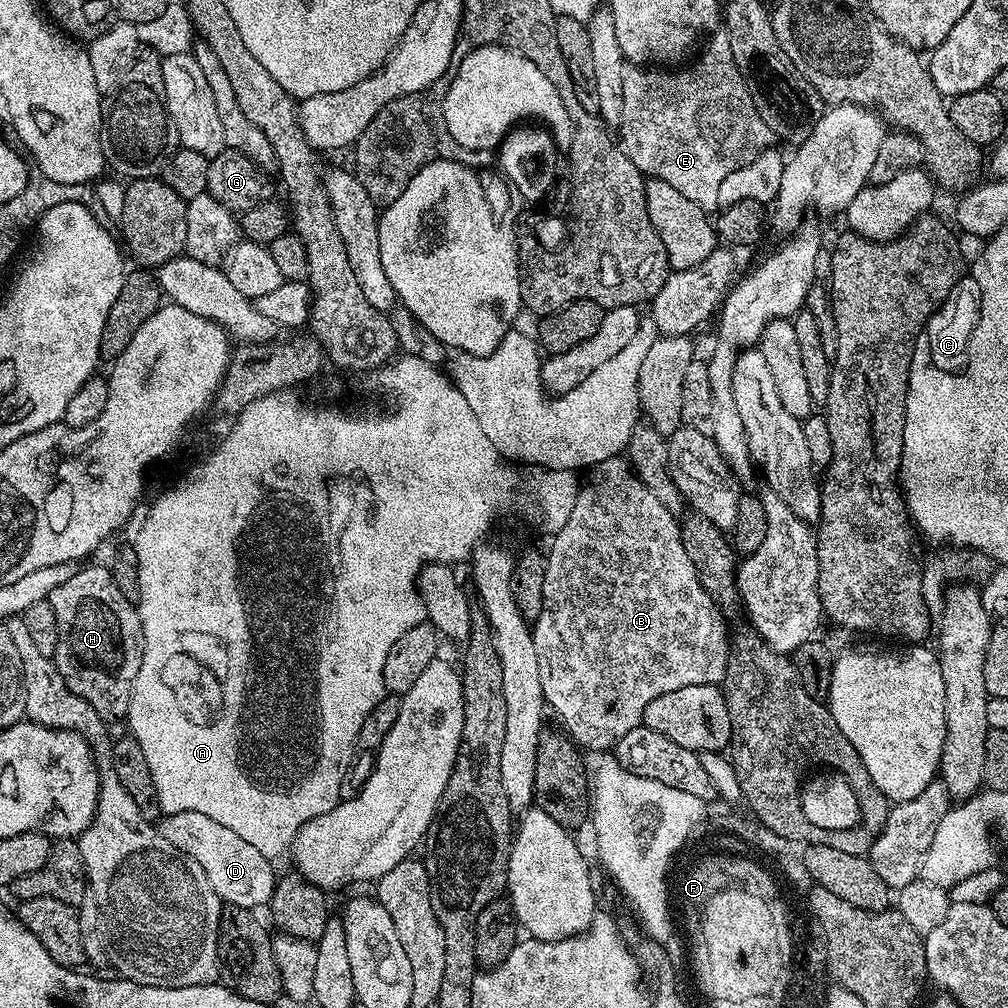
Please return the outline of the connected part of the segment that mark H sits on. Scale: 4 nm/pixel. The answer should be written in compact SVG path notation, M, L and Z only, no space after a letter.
M108 566L102 568L83 568L75 572L58 590L51 594L54 606L54 618L58 618L58 646L54 657L56 668L60 671L70 690L78 694L78 698L86 698L94 710L105 718L111 716L127 717L132 683L138 674L138 666L142 666L142 650L144 649L144 635L140 629L140 614L137 605L128 600L118 590L111 570Z

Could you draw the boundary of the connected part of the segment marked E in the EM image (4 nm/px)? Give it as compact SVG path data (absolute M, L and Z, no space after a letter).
M716 30L707 37L706 43L708 45L705 46L704 53L689 68L684 68L681 72L653 70L651 67L633 63L629 63L625 67L622 74L622 118L618 125L618 143L623 148L626 158L630 158L630 162L634 162L634 166L638 166L638 170L644 173L645 177L655 177L655 179L662 182L670 182L670 186L674 186L674 190L678 190L678 194L684 195L685 198L690 198L690 202L694 202L694 206L712 210L717 207L718 186L722 182L722 178L726 178L726 174L734 174L734 170L752 163L765 150L771 149L774 137L770 126L766 126L766 122L762 122L762 118L750 98L750 90L734 62L734 54L730 50L730 38L724 31Z

